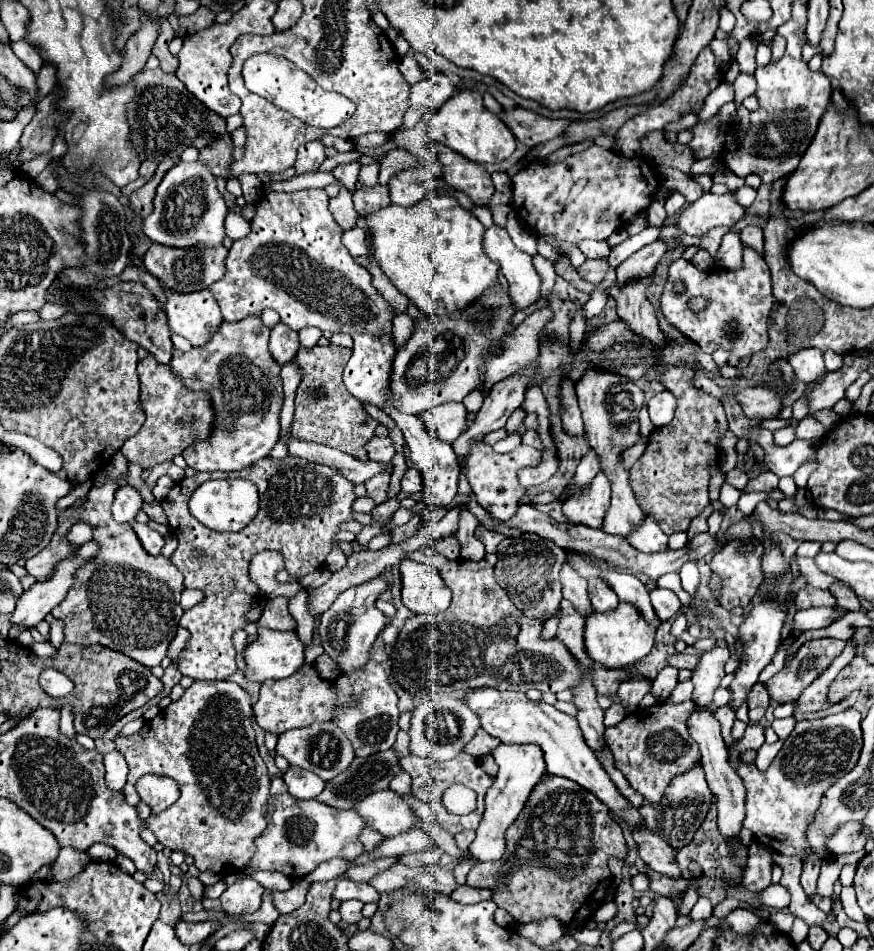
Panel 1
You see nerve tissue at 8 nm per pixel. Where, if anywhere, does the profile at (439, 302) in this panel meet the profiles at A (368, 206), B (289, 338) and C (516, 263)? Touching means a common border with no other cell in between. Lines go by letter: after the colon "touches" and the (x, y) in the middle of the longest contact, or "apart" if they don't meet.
A: touches (376, 211)
B: apart
C: touches (488, 255)

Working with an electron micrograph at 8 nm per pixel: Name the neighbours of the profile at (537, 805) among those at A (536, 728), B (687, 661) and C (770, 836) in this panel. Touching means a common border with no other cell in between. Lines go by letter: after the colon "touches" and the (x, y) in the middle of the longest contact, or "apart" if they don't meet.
A: touches (588, 791)
B: apart
C: apart

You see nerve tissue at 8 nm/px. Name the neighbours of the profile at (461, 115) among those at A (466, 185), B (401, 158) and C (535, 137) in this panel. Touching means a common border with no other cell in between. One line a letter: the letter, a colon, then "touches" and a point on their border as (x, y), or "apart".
A: touches (466, 157)
B: apart
C: touches (507, 127)

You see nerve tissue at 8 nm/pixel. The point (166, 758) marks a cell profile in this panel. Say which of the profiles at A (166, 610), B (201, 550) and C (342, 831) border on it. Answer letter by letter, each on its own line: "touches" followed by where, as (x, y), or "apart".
A: apart
B: touches (211, 679)
C: touches (265, 826)

